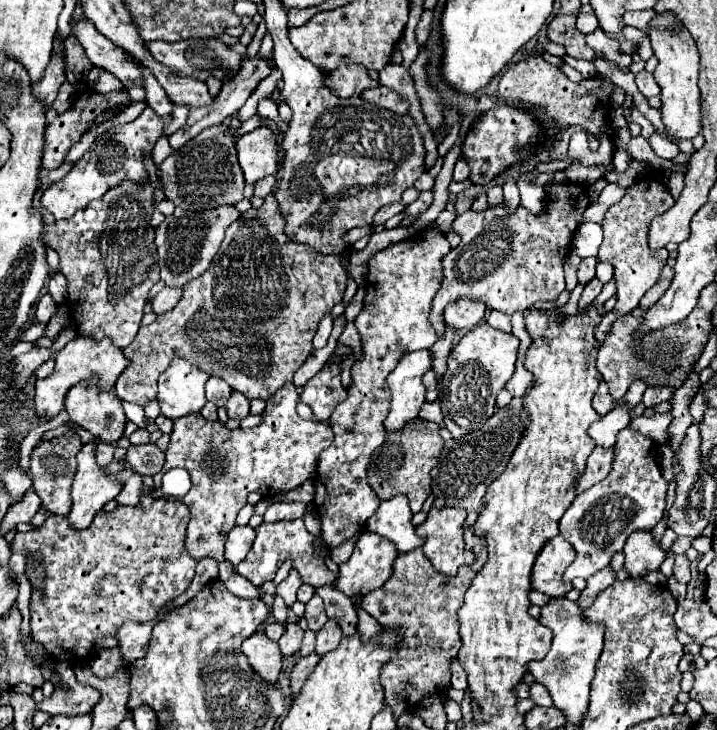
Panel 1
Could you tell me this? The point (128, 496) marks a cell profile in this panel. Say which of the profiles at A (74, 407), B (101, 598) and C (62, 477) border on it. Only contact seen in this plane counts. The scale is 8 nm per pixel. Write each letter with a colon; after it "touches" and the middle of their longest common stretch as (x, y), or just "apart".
A: apart
B: touches (130, 504)
C: apart

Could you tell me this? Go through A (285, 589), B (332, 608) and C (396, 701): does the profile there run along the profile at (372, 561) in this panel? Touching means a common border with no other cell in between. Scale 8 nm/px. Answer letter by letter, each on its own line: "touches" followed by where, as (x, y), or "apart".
A: apart
B: touches (341, 591)
C: touches (387, 579)

